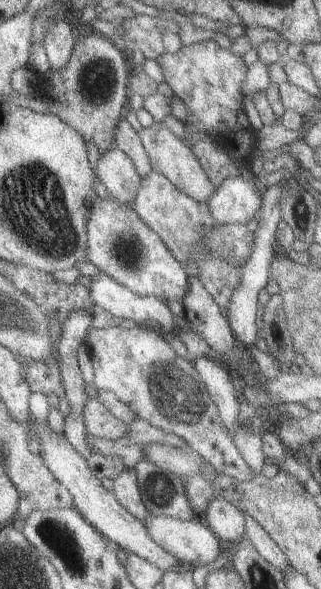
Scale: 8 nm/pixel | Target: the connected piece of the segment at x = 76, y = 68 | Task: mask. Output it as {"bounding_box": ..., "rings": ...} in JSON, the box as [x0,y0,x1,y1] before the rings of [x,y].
{"bounding_box":[45,33,131,153],"rings":[[[93,33],[75,43],[65,71],[47,75],[49,83],[45,83],[45,89],[49,89],[47,95],[51,99],[47,113],[75,129],[83,141],[91,139],[99,153],[113,147],[115,123],[123,119],[123,111],[127,109],[125,83],[131,73],[131,65],[125,63],[125,57],[129,55],[119,53],[103,35]]]}

